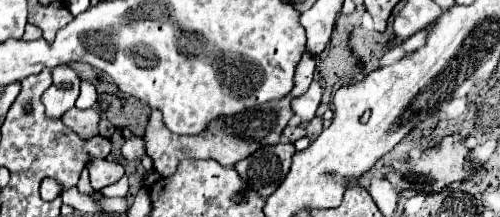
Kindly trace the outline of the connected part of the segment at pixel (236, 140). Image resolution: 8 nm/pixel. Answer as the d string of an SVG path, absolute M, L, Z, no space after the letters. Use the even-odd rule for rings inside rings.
M304 52L302 60L296 68L296 76L294 76L294 88L288 96L284 96L278 102L266 102L264 106L248 112L248 114L236 114L230 116L228 120L214 120L202 134L196 136L178 136L172 134L164 122L162 122L162 114L160 110L154 110L150 114L144 138L146 138L146 152L148 156L154 160L154 170L158 170L162 176L172 176L178 168L178 164L186 158L212 158L216 162L220 162L222 166L234 166L238 160L244 160L246 156L250 156L252 152L256 152L262 146L268 144L278 144L282 130L286 128L288 120L294 116L292 114L292 100L300 94L304 94L312 82L312 74L316 70L316 56Z

